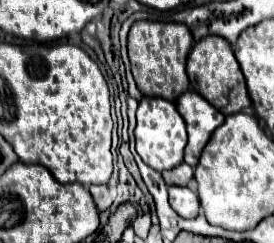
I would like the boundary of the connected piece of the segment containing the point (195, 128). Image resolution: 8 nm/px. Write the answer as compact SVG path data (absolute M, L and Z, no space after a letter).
M194 89L182 93L182 97L178 97L176 101L176 107L188 127L188 145L184 161L190 167L196 167L212 131L224 123L224 115L214 109L202 95L194 93Z

